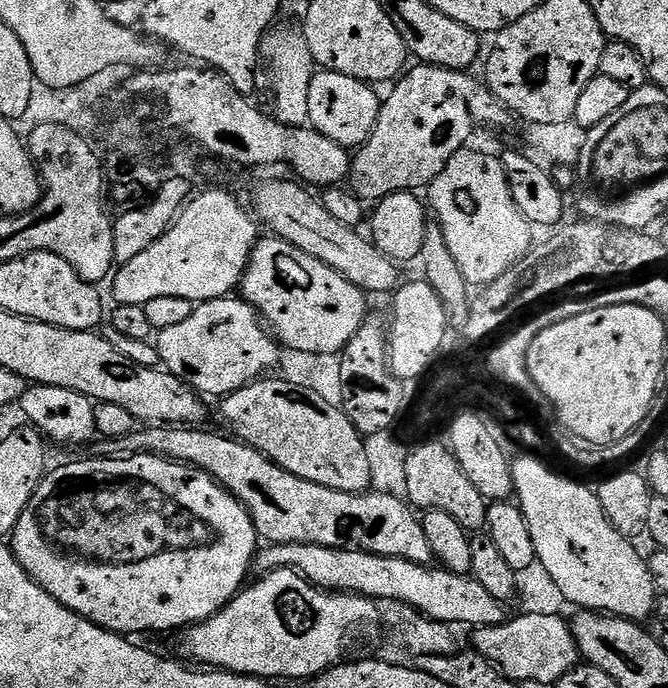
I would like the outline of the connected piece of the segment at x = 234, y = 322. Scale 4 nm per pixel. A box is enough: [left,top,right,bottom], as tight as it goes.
[154,298,282,398]

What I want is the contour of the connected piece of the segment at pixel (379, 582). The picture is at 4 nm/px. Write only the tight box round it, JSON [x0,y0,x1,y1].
[254,544,505,629]

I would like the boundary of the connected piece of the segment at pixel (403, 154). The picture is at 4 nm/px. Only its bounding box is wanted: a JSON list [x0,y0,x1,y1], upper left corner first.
[349,65,514,203]

